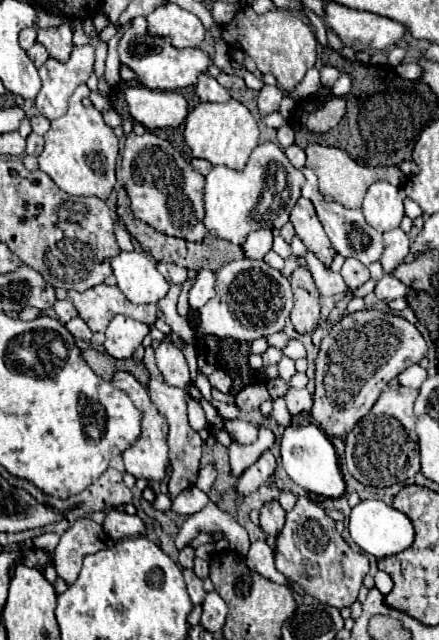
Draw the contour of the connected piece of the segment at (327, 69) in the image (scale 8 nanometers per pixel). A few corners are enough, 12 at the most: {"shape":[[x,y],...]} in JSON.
{"shape":[[334,66],[320,70],[322,86],[332,88],[340,72]]}

